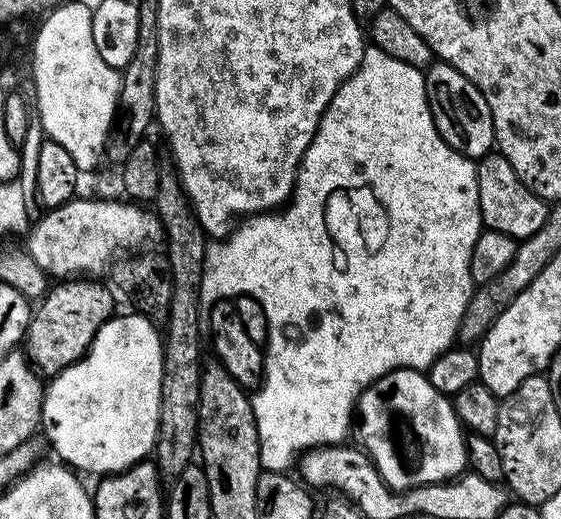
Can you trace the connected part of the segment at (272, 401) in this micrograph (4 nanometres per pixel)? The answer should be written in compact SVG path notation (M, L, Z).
M365 48L362 63L356 68L354 75L350 75L350 79L342 82L334 99L330 99L326 107L318 123L318 131L310 147L306 147L306 155L296 176L296 187L287 204L275 211L245 216L227 237L209 240L204 247L204 270L200 280L201 302L211 307L218 299L253 297L266 315L268 344L263 350L264 380L251 398L260 440L260 463L265 470L291 470L291 465L293 468L294 462L305 451L341 444L347 438L344 436L350 433L360 392L366 386L374 384L379 377L393 373L396 369L427 371L434 359L438 359L438 355L453 348L460 320L474 292L474 282L470 275L470 255L474 255L474 243L478 243L481 232L476 161L463 157L446 143L446 139L442 139L430 111L424 73L378 48Z

